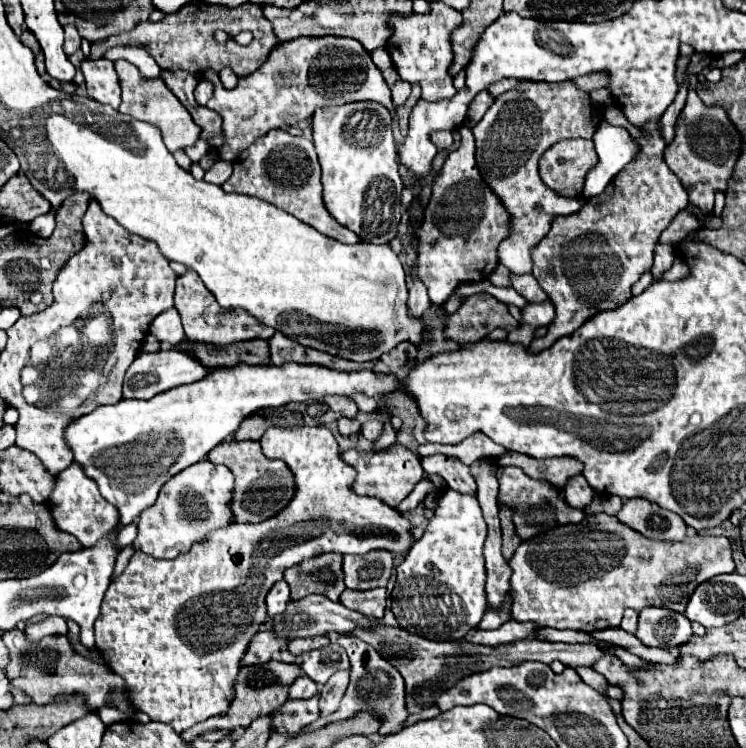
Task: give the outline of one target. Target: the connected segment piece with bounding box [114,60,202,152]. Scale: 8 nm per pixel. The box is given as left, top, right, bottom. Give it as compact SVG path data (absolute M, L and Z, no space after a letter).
M116 60L114 66L116 66L118 78L120 78L120 86L122 86L122 104L118 108L122 114L128 114L128 116L138 118L142 122L158 126L162 130L164 144L166 144L166 148L170 152L184 150L184 148L192 146L200 138L202 128L194 124L190 112L180 104L180 100L172 94L172 90L164 84L162 78L158 78L158 80L146 80L138 72L138 68L134 68L134 64L130 64L126 60Z

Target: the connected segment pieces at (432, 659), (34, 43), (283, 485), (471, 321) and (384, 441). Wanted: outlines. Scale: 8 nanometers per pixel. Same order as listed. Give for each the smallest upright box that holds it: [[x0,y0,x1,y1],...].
[[352,624,614,712],[20,28,48,78],[208,440,294,522],[444,294,516,344],[374,424,398,450]]

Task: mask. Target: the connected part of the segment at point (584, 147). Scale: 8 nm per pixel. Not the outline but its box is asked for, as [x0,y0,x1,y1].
[540,140,598,198]

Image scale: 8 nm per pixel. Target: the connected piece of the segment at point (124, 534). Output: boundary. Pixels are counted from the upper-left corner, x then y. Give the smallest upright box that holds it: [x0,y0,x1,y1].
[116,524,136,548]

